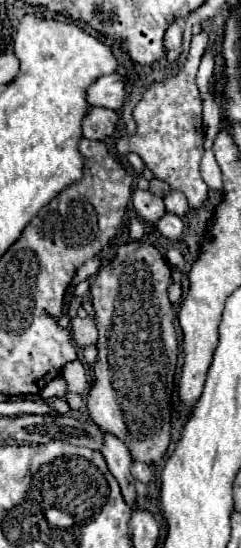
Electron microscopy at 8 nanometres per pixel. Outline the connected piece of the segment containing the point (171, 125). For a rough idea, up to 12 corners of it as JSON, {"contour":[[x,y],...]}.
{"contour":[[195,33],[183,67],[153,81],[117,141],[155,177],[207,201],[201,97],[209,45]]}

